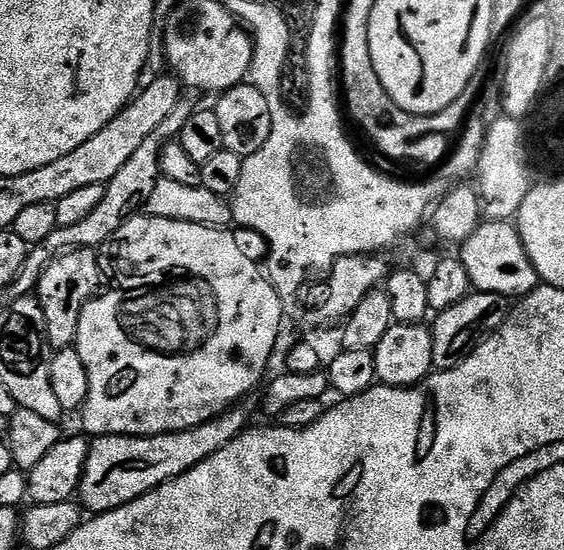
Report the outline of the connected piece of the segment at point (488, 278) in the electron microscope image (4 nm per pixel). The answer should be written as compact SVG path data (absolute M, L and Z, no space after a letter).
M486 219L468 238L460 241L459 258L467 266L473 288L500 296L522 296L539 287L539 277L527 250L519 238L516 227L507 220Z

